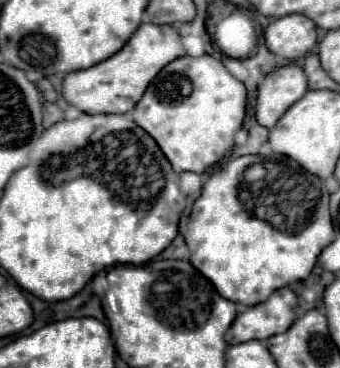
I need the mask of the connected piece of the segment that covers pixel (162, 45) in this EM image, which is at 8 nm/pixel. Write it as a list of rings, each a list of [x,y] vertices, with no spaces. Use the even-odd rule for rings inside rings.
[[[142,24],[138,30],[130,36],[126,46],[118,50],[118,54],[112,54],[110,58],[94,64],[86,70],[76,70],[66,74],[62,82],[62,96],[68,104],[76,106],[78,110],[86,114],[124,114],[136,106],[136,102],[142,98],[146,86],[154,80],[154,76],[166,66],[166,62],[172,62],[174,58],[184,56],[184,46],[180,34],[174,30],[174,26],[154,26],[154,24]]]

